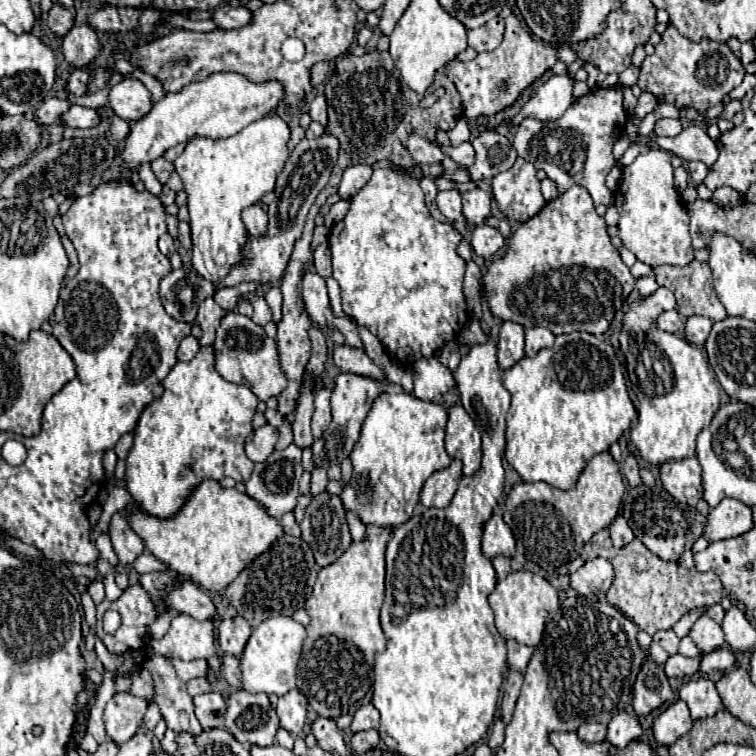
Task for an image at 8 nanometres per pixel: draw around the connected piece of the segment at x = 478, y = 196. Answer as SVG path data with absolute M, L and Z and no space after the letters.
M474 188L462 194L462 204L464 204L464 218L466 222L474 226L486 224L486 218L490 216L490 194L484 192L482 188Z

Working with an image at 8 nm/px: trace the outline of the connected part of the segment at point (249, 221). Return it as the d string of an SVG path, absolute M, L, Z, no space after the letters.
M254 204L246 210L242 210L242 220L244 220L250 236L262 236L268 230L268 214L262 208L262 204Z

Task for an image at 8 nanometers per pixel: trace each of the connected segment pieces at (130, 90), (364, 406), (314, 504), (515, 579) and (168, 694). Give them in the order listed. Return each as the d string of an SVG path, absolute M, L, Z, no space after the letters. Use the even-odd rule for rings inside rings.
M122 80L110 88L110 106L126 122L136 122L152 110L150 92L140 80Z
M340 372L334 378L334 390L332 390L332 424L328 426L328 430L322 434L322 438L312 446L312 456L318 468L328 468L332 464L340 464L344 462L354 444L358 442L360 436L360 426L366 418L366 414L370 412L374 400L388 390L388 382L386 380L376 380L376 378L368 378L368 376L360 376L360 374L348 374L348 372Z
M328 492L312 498L300 530L302 540L312 548L318 566L328 566L330 562L338 560L346 546L352 542L342 498Z
M510 572L506 578L496 582L494 592L488 596L490 608L496 616L496 628L502 638L514 638L526 646L536 646L542 638L544 626L554 610L558 610L558 592L556 588L534 572Z
M154 654L146 660L146 668L154 678L154 702L160 706L160 712L174 732L194 732L200 734L202 726L194 716L192 698L186 692L186 684L176 676L172 664L166 656Z

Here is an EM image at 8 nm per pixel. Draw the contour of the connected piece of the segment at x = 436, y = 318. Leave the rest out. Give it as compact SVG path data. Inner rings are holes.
M376 168L372 172L372 178L368 180L368 184L350 200L350 210L344 216L342 222L338 222L332 230L330 230L330 238L328 238L328 246L332 252L332 270L334 270L334 280L340 284L342 290L342 310L346 312L346 316L354 318L360 326L366 326L388 350L388 354L398 360L404 366L410 366L414 360L418 358L430 358L434 356L448 340L452 340L460 328L468 322L468 314L466 314L466 300L462 294L462 278L464 278L464 270L466 270L466 262L456 254L456 246L462 240L460 232L456 228L452 228L450 224L442 224L438 220L432 218L432 214L428 212L426 204L424 204L424 192L418 186L416 178L406 178L406 176L398 176L396 172L388 170L388 168Z

